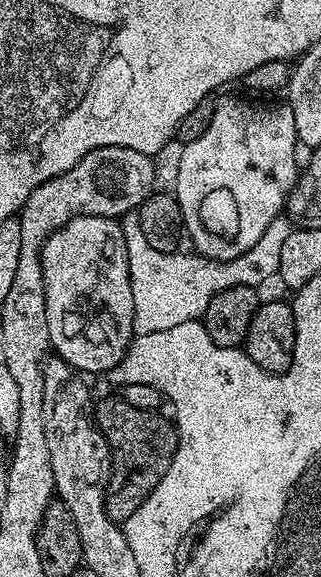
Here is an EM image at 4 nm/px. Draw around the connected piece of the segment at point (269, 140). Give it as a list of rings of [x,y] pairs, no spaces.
[[[219,98],[215,103],[215,111],[213,112],[213,120],[209,120],[209,128],[205,128],[205,132],[201,132],[201,136],[197,136],[197,140],[186,143],[182,147],[183,155],[179,158],[179,167],[175,170],[175,187],[173,193],[177,204],[181,208],[181,216],[183,217],[183,228],[186,237],[191,238],[194,253],[201,255],[202,258],[212,258],[218,262],[225,260],[233,260],[237,256],[241,256],[241,252],[247,252],[249,248],[253,248],[253,244],[257,244],[257,240],[261,240],[261,232],[265,232],[265,228],[269,228],[269,224],[273,224],[275,218],[280,217],[284,213],[287,197],[291,195],[291,190],[295,187],[297,181],[297,167],[295,165],[295,147],[299,145],[299,137],[297,136],[297,128],[293,124],[293,108],[287,106],[286,101],[271,102],[275,100],[259,100],[263,102],[246,102],[243,98]]]

